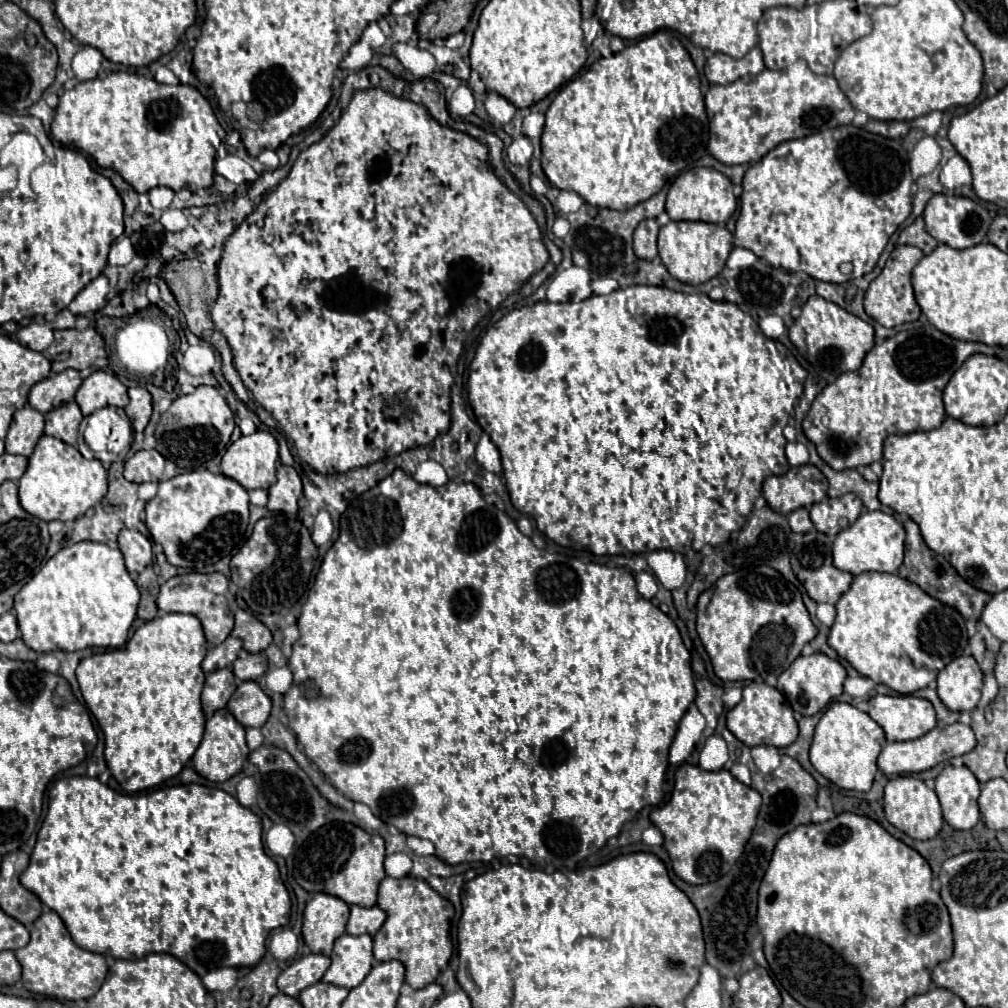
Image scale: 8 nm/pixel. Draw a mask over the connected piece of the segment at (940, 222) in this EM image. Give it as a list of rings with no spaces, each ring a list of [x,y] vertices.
[[[935,194],[923,212],[925,218],[925,226],[929,230],[929,234],[941,242],[947,244],[951,248],[969,248],[975,246],[979,242],[985,242],[987,238],[987,230],[991,226],[991,216],[987,212],[987,208],[983,208],[979,202],[973,202],[971,198],[965,196],[945,196],[945,194]]]

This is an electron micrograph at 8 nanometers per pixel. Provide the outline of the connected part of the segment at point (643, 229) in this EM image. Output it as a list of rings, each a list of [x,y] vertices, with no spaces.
[[[653,218],[643,220],[633,234],[633,250],[637,254],[637,258],[643,260],[653,260],[657,256],[657,232],[659,226]]]

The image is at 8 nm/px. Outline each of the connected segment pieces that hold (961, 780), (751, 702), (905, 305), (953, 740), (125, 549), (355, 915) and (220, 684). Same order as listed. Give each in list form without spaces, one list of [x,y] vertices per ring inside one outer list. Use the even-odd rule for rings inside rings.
[[[945,766],[935,778],[935,792],[951,828],[971,830],[979,822],[979,782],[967,766]]]
[[[751,682],[749,686],[743,688],[741,702],[727,712],[727,728],[747,746],[769,744],[769,746],[785,748],[799,734],[789,702],[785,702],[785,696],[777,688],[767,686],[765,682]]]
[[[895,246],[895,250],[891,252],[891,256],[883,268],[883,272],[869,284],[869,288],[865,292],[865,312],[873,320],[877,320],[881,326],[893,328],[893,326],[913,322],[919,318],[921,308],[913,296],[911,270],[921,260],[921,256],[923,256],[923,252],[917,246]]]
[[[939,724],[925,736],[917,740],[907,740],[907,742],[887,742],[877,758],[877,766],[883,774],[913,774],[913,772],[923,772],[929,770],[941,762],[947,762],[955,756],[963,756],[969,750],[975,748],[975,734],[971,726],[965,724]]]
[[[121,530],[119,548],[125,556],[125,566],[133,578],[137,578],[137,574],[143,572],[153,560],[151,540],[143,536],[139,530]]]
[[[351,906],[347,932],[349,934],[371,934],[373,936],[383,926],[385,918],[387,918],[387,914],[379,906],[371,906],[371,908]]]
[[[221,668],[221,670],[215,670],[213,674],[207,674],[203,696],[201,696],[201,704],[203,704],[205,714],[211,716],[213,712],[225,708],[231,694],[237,688],[237,684],[239,682],[233,676],[231,668]]]

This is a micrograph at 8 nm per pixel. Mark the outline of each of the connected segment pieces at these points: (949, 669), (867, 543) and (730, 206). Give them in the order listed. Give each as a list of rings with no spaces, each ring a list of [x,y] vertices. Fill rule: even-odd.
[[[957,656],[937,676],[937,694],[949,710],[971,710],[983,688],[983,672],[973,656]]]
[[[863,512],[851,526],[841,530],[833,542],[833,562],[839,570],[851,572],[853,576],[877,570],[877,572],[897,572],[903,562],[903,526],[885,512]]]
[[[693,168],[681,172],[673,180],[665,204],[665,210],[671,220],[703,220],[713,224],[725,224],[733,216],[735,208],[737,208],[737,198],[733,194],[731,180],[713,168]]]

